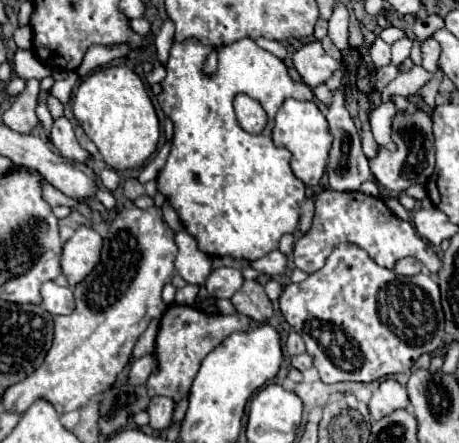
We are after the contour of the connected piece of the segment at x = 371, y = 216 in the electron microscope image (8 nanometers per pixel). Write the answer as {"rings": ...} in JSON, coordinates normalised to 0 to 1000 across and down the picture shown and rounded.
{"rings":[[[702,431],[688,445],[688,476],[680,512],[667,530],[658,530],[641,553],[641,594],[649,607],[667,616],[693,612],[710,580],[723,571],[723,562],[736,549],[776,549],[784,553],[824,598],[832,603],[858,603],[858,594],[876,580],[902,580],[911,585],[941,621],[950,621],[963,607],[959,580],[937,562],[932,549],[924,549],[911,530],[898,503],[867,494],[832,449],[806,445],[793,436],[736,436],[736,431]]]}

